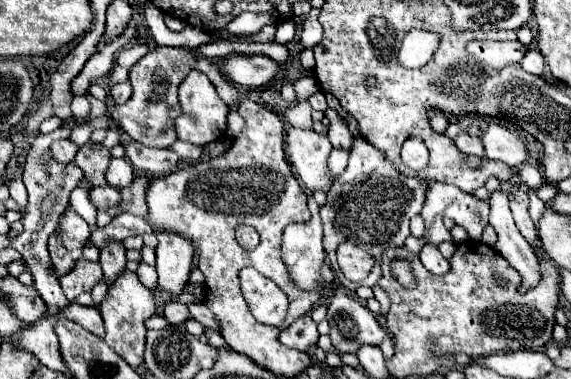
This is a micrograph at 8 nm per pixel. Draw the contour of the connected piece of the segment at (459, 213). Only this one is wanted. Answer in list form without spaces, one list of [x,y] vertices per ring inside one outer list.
[[[428,182],[428,194],[426,194],[426,204],[422,208],[422,218],[426,222],[426,240],[430,244],[440,244],[444,240],[450,240],[450,234],[446,230],[446,226],[442,224],[442,218],[448,216],[450,220],[454,220],[458,226],[462,226],[468,236],[472,240],[480,240],[484,226],[488,224],[488,200],[478,200],[476,196],[458,190],[452,184],[442,184],[442,182]]]

